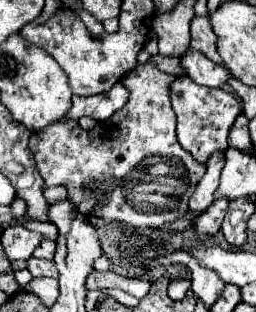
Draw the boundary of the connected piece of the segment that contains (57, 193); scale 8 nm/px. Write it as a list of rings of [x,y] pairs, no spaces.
[[[54,186],[54,188],[44,188],[44,196],[48,202],[66,202],[68,200],[68,190],[62,186]]]

